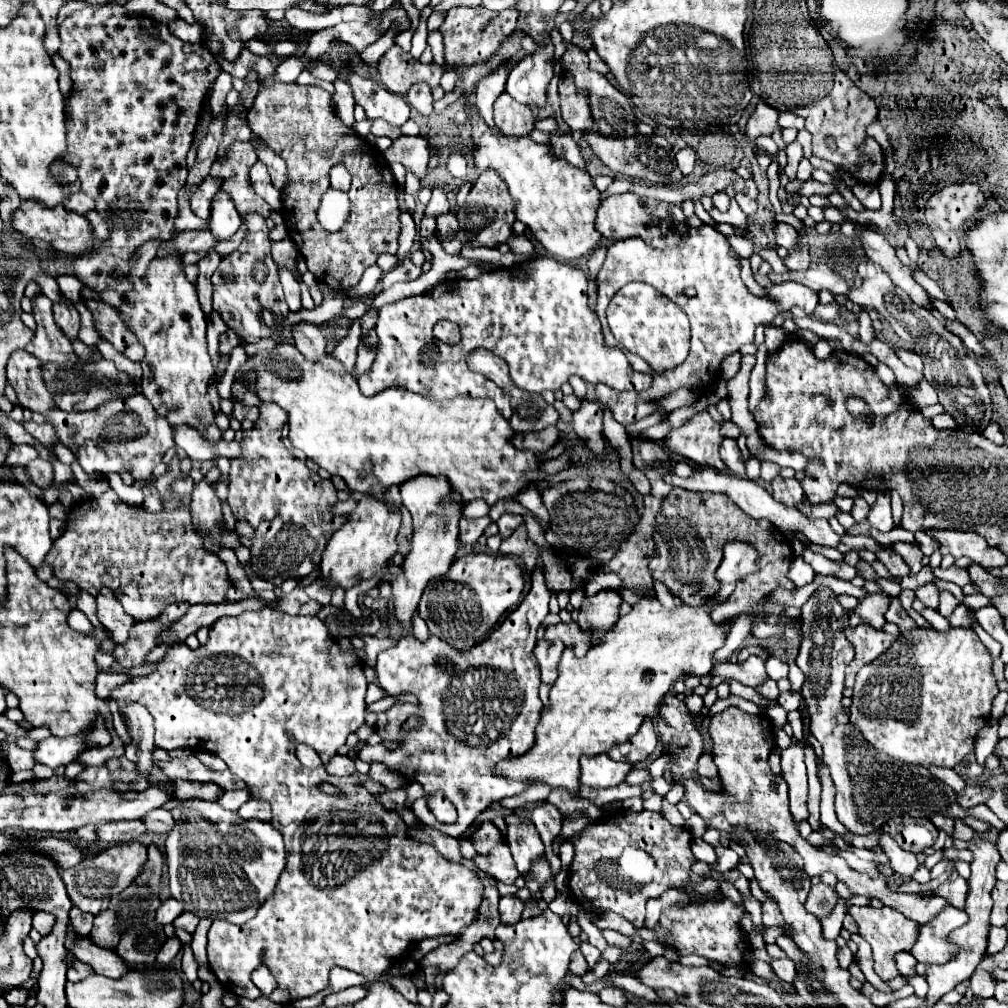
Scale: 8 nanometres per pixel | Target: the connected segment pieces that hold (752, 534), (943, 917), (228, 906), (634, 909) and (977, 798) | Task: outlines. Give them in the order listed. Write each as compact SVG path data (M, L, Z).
M673 489L661 505L653 541L655 555L649 561L651 577L665 583L665 587L677 599L681 599L681 603L687 601L687 605L703 605L703 601L707 601L707 597L719 589L719 581L715 581L715 569L723 559L723 541L751 541L751 545L759 549L757 575L753 579L741 581L727 603L715 605L715 609L711 609L711 617L715 617L715 621L733 621L739 615L755 613L759 607L763 607L769 618L753 619L751 635L757 639L771 637L779 643L783 641L787 624L778 624L783 607L767 599L777 587L787 591L795 589L793 581L787 579L787 571L793 561L793 549L787 535L779 533L771 521L755 521L753 517L747 517L747 513L719 493L689 493L683 489Z
M945 905L935 919L919 925L919 937L911 949L911 955L927 965L947 963L957 953L957 945L953 945L947 935L963 923L967 923L967 913L963 909Z
M217 801L213 813L199 811L199 819L179 819L165 839L165 863L171 881L171 895L197 917L223 919L243 925L255 917L259 905L273 895L285 867L283 837L269 823L243 819L223 809Z
M615 811L599 817L597 823L581 831L579 839L571 841L575 845L575 859L569 865L569 891L585 909L607 909L623 915L635 927L643 927L649 897L659 897L671 887L689 885L689 873L695 861L691 853L691 833L685 827L673 827L661 813Z
M967 785L961 793L957 793L957 803L961 803L963 809L971 809L971 807L983 803L987 797L989 797L989 793L983 793L983 789L979 791L977 787Z

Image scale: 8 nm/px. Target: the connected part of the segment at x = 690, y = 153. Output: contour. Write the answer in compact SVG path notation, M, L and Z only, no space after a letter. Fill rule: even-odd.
M689 145L683 147L683 149L675 155L675 159L677 159L677 165L679 165L679 169L681 169L683 175L689 175L689 173L693 171L693 165L695 165L695 151L693 151Z

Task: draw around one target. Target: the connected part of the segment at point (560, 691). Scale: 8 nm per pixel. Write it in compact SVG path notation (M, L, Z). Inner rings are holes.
M643 597L629 615L625 617L619 617L619 621L595 643L589 645L589 651L585 657L575 657L573 653L573 647L565 647L563 651L563 657L561 657L561 663L559 663L559 677L557 681L553 683L551 687L551 693L549 693L549 707L543 709L543 717L539 719L539 729L535 731L535 747L531 747L527 753L523 753L523 757L511 757L511 761L499 761L499 765L495 765L495 773L503 773L503 777L507 779L515 779L515 781L531 781L531 783L545 783L553 789L565 789L569 791L573 797L581 797L579 795L579 757L587 751L595 751L595 753L607 753L613 745L621 745L625 743L631 735L637 733L637 729L641 727L643 719L655 719L657 717L657 709L659 709L659 703L661 699L669 693L669 689L673 687L673 683L677 679L683 679L687 675L695 675L695 677L703 677L703 675L709 675L711 667L713 667L713 653L725 643L725 635L729 631L729 623L725 625L715 625L709 617L709 613L705 609L693 609L693 607L679 607L675 611L665 611L661 607L661 603L657 599L649 599L649 597Z

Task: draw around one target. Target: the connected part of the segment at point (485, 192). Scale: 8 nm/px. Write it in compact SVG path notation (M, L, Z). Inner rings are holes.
M483 171L479 175L477 183L473 185L471 193L467 195L467 201L465 201L463 209L459 209L459 215L457 215L459 231L457 231L457 235L443 239L443 249L449 255L461 255L463 245L497 247L501 243L507 243L513 253L531 255L533 253L531 241L527 237L523 237L523 235L513 233L513 224L516 221L514 206L515 201L511 199L511 195L507 191L507 185L503 185L503 181L493 171Z

